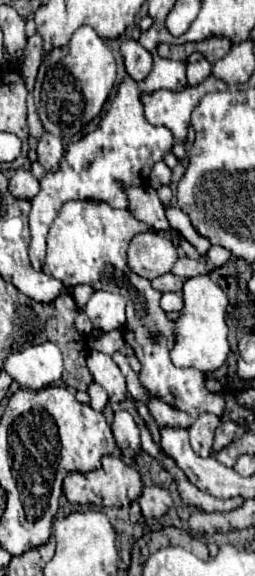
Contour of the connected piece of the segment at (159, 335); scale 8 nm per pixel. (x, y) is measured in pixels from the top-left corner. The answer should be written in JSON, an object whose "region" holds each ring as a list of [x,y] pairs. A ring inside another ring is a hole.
{"region":[[[68,201],[50,225],[44,273],[60,279],[68,287],[92,285],[92,289],[120,293],[126,299],[124,339],[134,347],[136,357],[142,363],[140,383],[156,393],[158,399],[188,413],[190,417],[198,417],[200,413],[214,413],[222,417],[226,409],[224,387],[220,381],[198,369],[174,367],[170,351],[174,349],[176,327],[160,307],[162,293],[152,289],[148,279],[140,279],[126,265],[126,249],[132,237],[144,231],[154,231],[154,227],[134,219],[128,209],[110,207],[106,201]]]}

